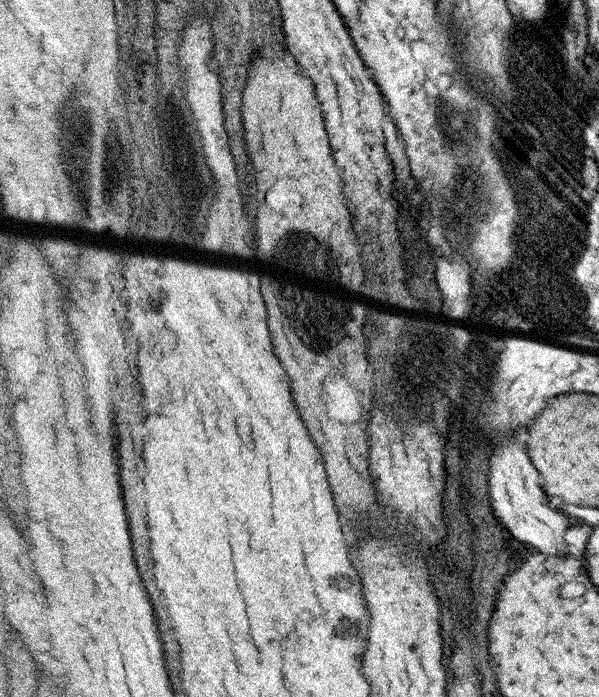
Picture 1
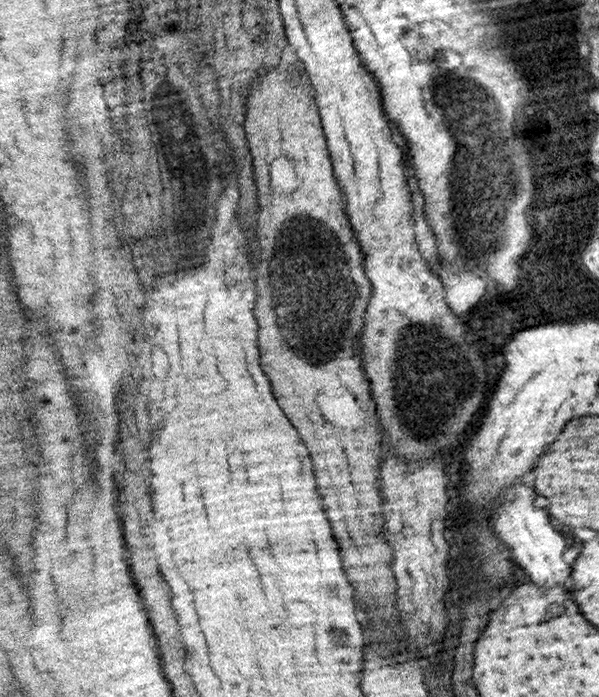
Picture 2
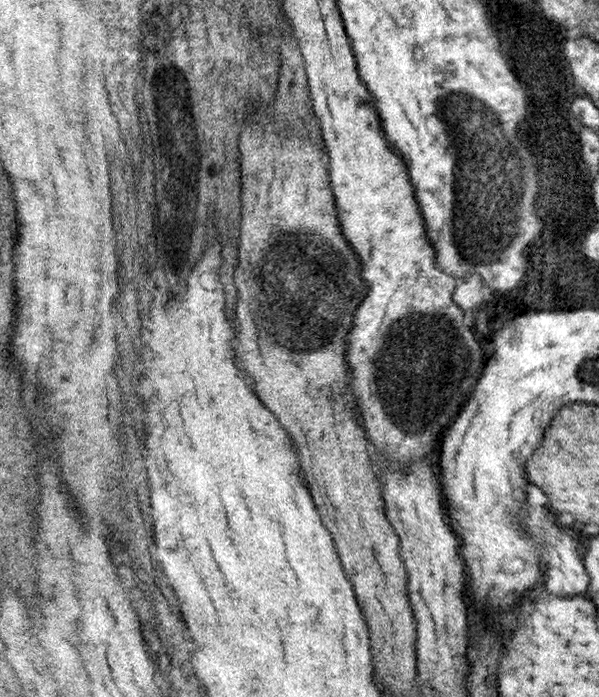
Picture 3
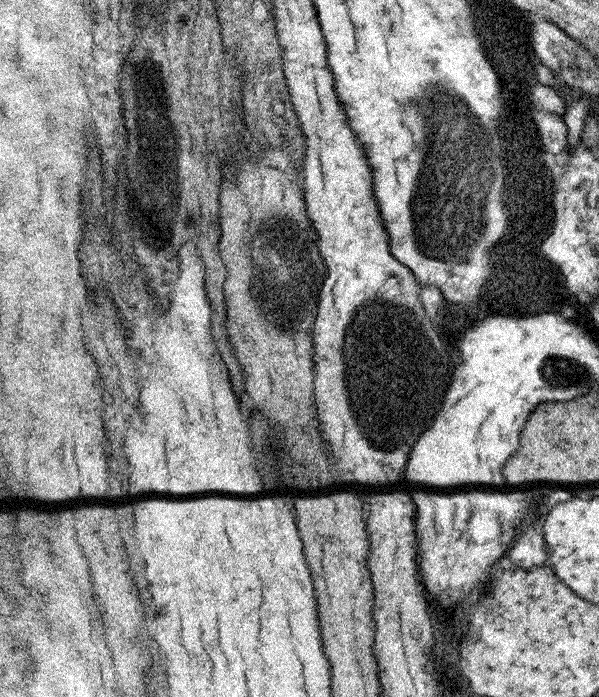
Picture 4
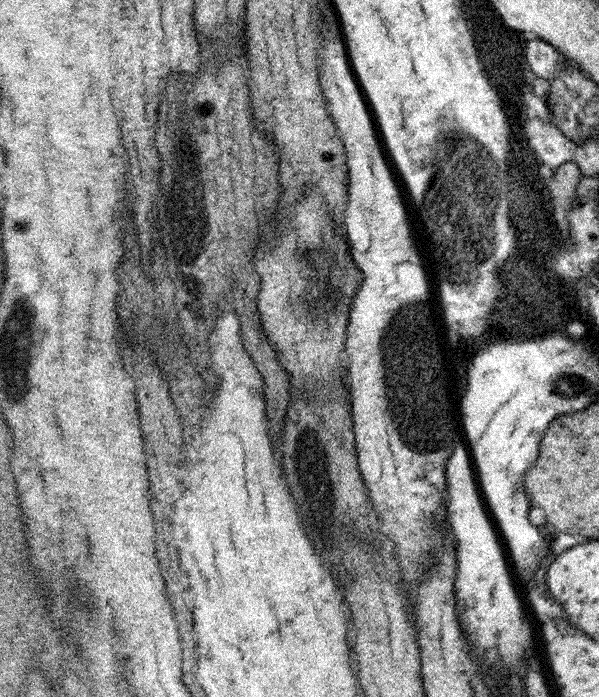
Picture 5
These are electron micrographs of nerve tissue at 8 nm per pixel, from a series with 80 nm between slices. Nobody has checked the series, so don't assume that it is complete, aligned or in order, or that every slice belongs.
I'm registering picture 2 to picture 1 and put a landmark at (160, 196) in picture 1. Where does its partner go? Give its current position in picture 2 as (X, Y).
(164, 184)

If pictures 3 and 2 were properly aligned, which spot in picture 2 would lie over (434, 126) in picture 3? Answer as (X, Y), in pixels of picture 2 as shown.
(429, 115)

